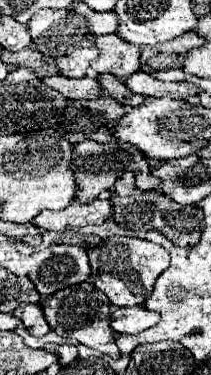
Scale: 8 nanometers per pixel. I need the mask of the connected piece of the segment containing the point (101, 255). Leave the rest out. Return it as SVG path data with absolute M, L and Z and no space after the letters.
M115 235L89 249L89 263L93 269L91 283L101 289L115 307L131 307L141 305L151 295L157 277L169 267L169 255L161 245L149 243L147 239Z

